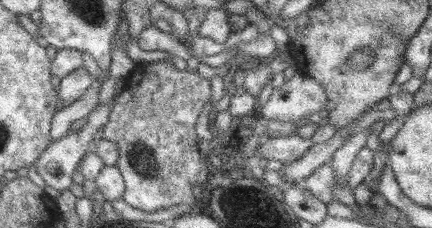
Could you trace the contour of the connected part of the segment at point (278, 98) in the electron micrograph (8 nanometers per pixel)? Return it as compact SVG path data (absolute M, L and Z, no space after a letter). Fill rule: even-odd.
M298 72L283 85L273 89L270 99L258 106L255 116L299 125L304 116L324 114L327 105L325 94L320 83Z

